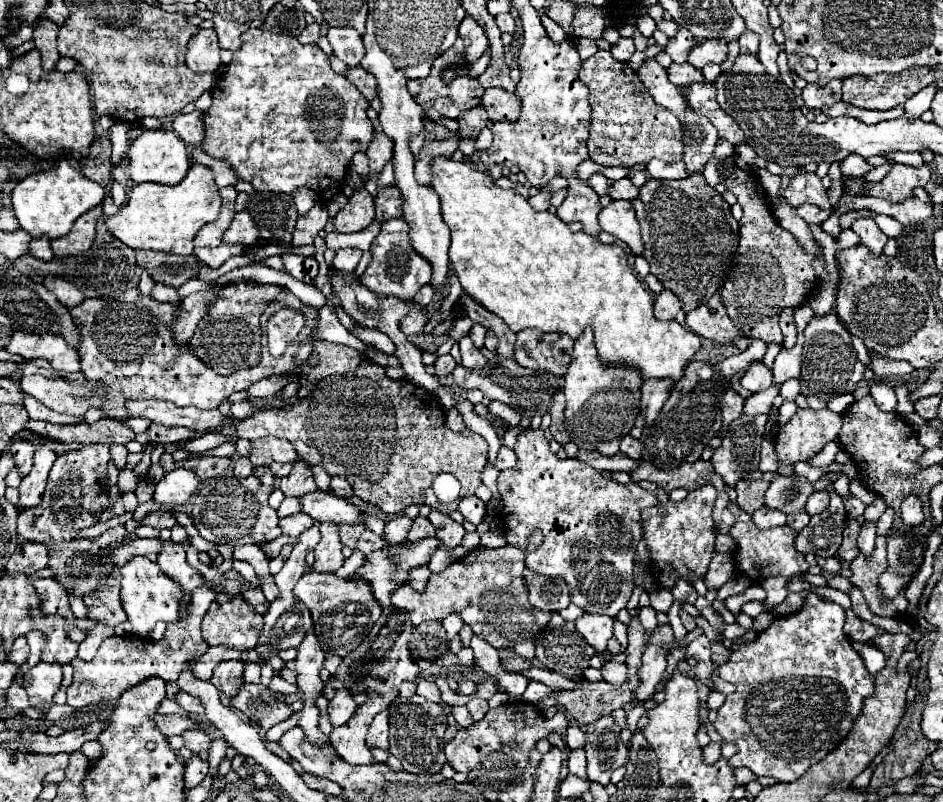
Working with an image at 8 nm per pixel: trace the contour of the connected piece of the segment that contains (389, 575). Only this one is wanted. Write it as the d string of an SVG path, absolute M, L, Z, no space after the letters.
M426 536L426 538L418 540L418 542L404 542L404 544L406 544L406 548L400 550L398 554L394 554L394 556L392 556L388 550L374 550L374 552L366 554L366 556L364 556L364 566L362 566L354 576L350 576L350 578L362 578L362 580L366 580L366 582L370 584L370 588L372 588L374 600L380 602L382 608L392 606L392 602L390 602L392 592L394 592L396 588L400 588L402 584L408 584L408 580L410 580L410 574L408 574L408 572L410 572L412 568L426 566L426 564L430 562L434 550L440 546L438 538L434 538L434 536Z

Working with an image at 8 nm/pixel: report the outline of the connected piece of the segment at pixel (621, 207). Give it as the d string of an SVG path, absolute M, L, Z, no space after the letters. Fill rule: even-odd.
M612 200L606 208L600 210L598 214L598 224L604 232L616 236L628 248L640 256L642 254L642 238L640 238L640 224L636 220L634 208L630 202L622 200Z

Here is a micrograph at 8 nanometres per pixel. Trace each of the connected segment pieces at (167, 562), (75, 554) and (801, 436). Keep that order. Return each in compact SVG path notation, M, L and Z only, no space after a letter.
M164 542L162 550L158 552L156 562L164 574L168 574L170 578L174 578L176 582L180 582L184 586L184 598L180 602L180 612L184 612L186 604L190 600L190 592L198 584L202 584L202 576L186 562L186 554L184 554L184 548L180 544Z
M106 444L80 446L78 450L56 458L40 506L24 510L18 516L18 536L22 536L26 542L42 542L50 550L48 566L56 572L56 580L66 590L74 590L74 594L80 598L92 592L98 584L106 582L106 570L112 570L112 564L108 562L110 546L128 540L128 530L124 524L106 530L100 538L78 538L78 532L94 526L100 514L110 506L108 488L102 486L108 478L108 460L110 456Z
M828 408L798 410L774 440L780 466L812 458L820 448L824 448L824 444L838 438L840 428L842 416Z

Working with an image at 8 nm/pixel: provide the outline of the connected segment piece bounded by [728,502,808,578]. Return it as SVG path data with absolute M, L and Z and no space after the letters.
M736 502L728 504L730 512L734 514L736 522L730 532L730 536L736 540L736 552L734 552L734 562L736 568L750 576L750 578L768 578L768 576L792 576L792 574L802 574L808 570L808 562L804 556L794 548L794 538L796 532L790 526L780 526L780 528L768 528L760 530L754 526L750 514L746 514Z

